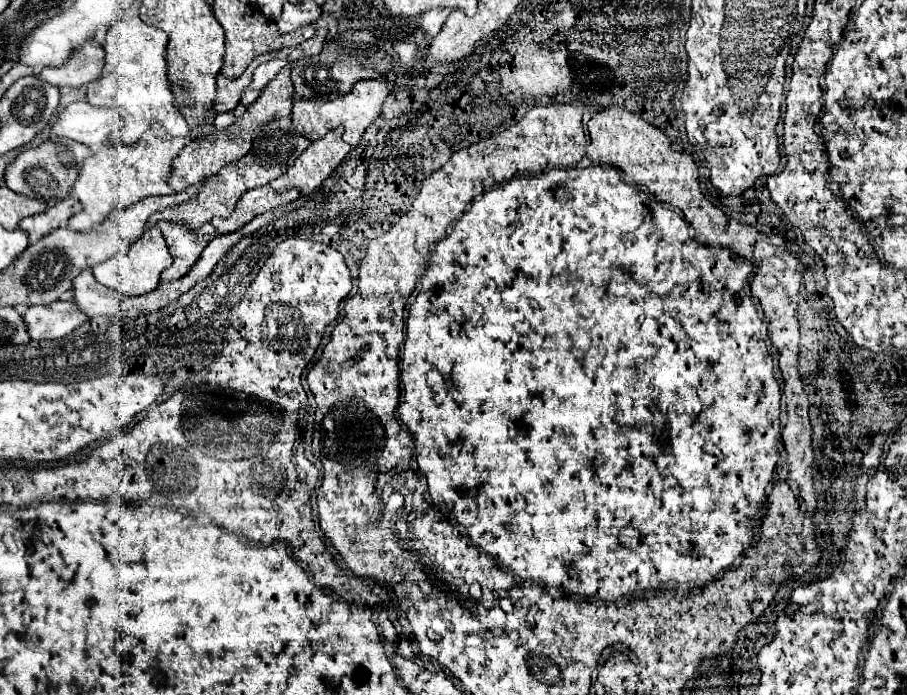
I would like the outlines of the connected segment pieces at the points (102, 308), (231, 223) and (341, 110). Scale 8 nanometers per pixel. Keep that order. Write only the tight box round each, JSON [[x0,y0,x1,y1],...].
[[73,271,132,315],[210,185,300,233],[292,81,394,147]]

